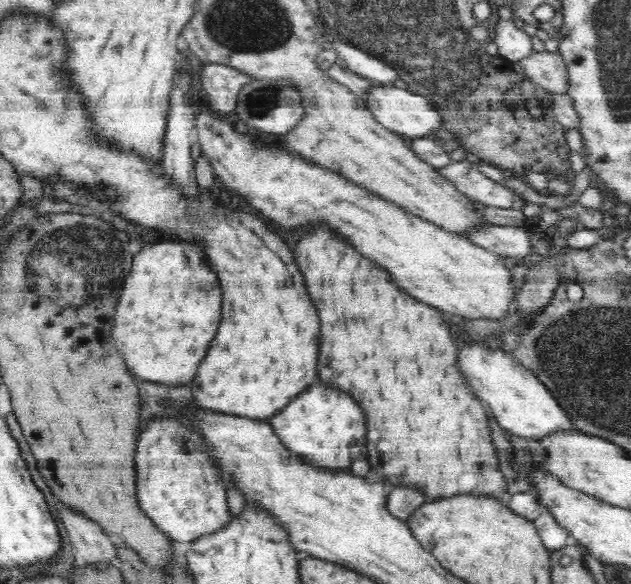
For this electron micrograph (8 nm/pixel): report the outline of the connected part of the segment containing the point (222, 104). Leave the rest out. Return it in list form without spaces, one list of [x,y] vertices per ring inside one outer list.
[[[204,64],[199,79],[206,93],[205,104],[228,115],[238,106],[240,90],[254,80],[252,75],[222,64]]]

